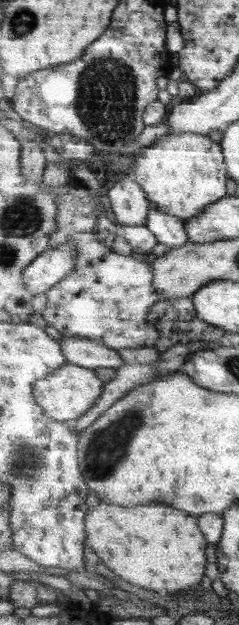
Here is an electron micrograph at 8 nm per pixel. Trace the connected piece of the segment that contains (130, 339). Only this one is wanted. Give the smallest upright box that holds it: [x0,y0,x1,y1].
[41,232,163,349]

